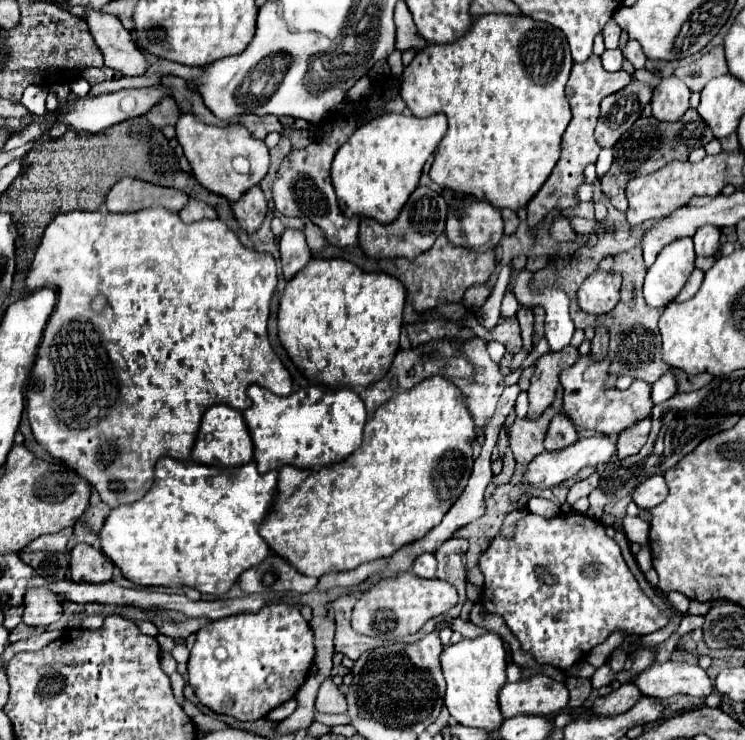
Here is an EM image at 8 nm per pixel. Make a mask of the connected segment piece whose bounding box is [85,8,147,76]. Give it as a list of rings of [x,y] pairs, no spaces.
[[[87,8],[85,16],[89,32],[95,44],[105,56],[105,66],[119,70],[125,76],[141,76],[147,70],[147,62],[139,48],[135,46],[129,30],[123,28],[119,18],[105,14],[101,10]]]

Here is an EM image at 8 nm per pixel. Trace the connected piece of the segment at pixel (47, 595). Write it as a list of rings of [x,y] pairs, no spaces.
[[[29,588],[25,592],[23,622],[29,626],[49,626],[63,616],[57,594],[47,588]]]

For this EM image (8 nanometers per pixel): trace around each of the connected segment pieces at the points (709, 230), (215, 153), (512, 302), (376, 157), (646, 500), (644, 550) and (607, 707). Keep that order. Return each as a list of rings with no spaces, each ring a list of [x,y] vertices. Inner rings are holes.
[[[703,226],[695,232],[693,242],[695,242],[695,254],[697,256],[715,256],[719,248],[719,228],[717,226]]]
[[[181,112],[175,128],[177,128],[177,140],[183,146],[183,152],[185,152],[187,160],[193,166],[195,178],[207,190],[211,190],[215,194],[221,194],[227,200],[241,198],[241,194],[245,190],[249,190],[251,186],[259,184],[269,170],[269,152],[267,152],[265,142],[255,140],[251,136],[251,132],[247,132],[247,128],[243,128],[243,124],[239,124],[239,122],[231,122],[229,126],[219,128],[219,126],[203,124],[193,112]],[[233,156],[245,156],[253,166],[253,174],[235,172],[233,166],[231,166]]]
[[[511,290],[505,292],[503,296],[503,304],[501,304],[501,316],[513,316],[517,312],[517,298],[515,294],[511,294]]]
[[[381,114],[363,124],[337,150],[331,180],[339,206],[347,216],[367,216],[379,224],[389,224],[399,216],[411,192],[419,184],[419,176],[427,158],[437,150],[447,132],[447,116],[433,114],[417,118],[409,114]]]
[[[657,474],[635,488],[633,502],[639,508],[655,508],[657,504],[661,504],[665,500],[665,496],[667,496],[667,484],[665,484],[663,476]]]
[[[645,544],[645,546],[641,546],[641,552],[637,554],[637,562],[639,562],[639,568],[643,570],[643,572],[649,572],[653,566],[651,566],[651,550],[649,550],[649,546]]]
[[[627,682],[627,684],[621,684],[617,690],[613,690],[609,696],[599,698],[593,704],[593,710],[597,716],[617,716],[633,708],[641,698],[643,694],[639,692],[639,688],[635,688],[633,682]]]

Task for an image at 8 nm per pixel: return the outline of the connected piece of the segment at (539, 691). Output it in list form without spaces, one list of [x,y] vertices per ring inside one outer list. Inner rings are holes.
[[[533,674],[519,682],[507,682],[499,692],[499,708],[505,718],[519,714],[557,714],[567,706],[569,692],[563,682],[547,674]]]

